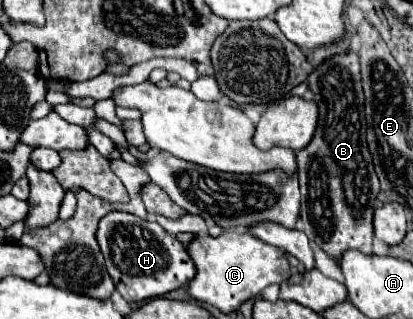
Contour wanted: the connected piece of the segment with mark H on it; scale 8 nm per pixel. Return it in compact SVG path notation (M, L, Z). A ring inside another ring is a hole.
M110 211L100 219L96 239L116 289L130 303L170 293L196 275L186 247L168 231L164 231L156 221L140 219L124 211Z

